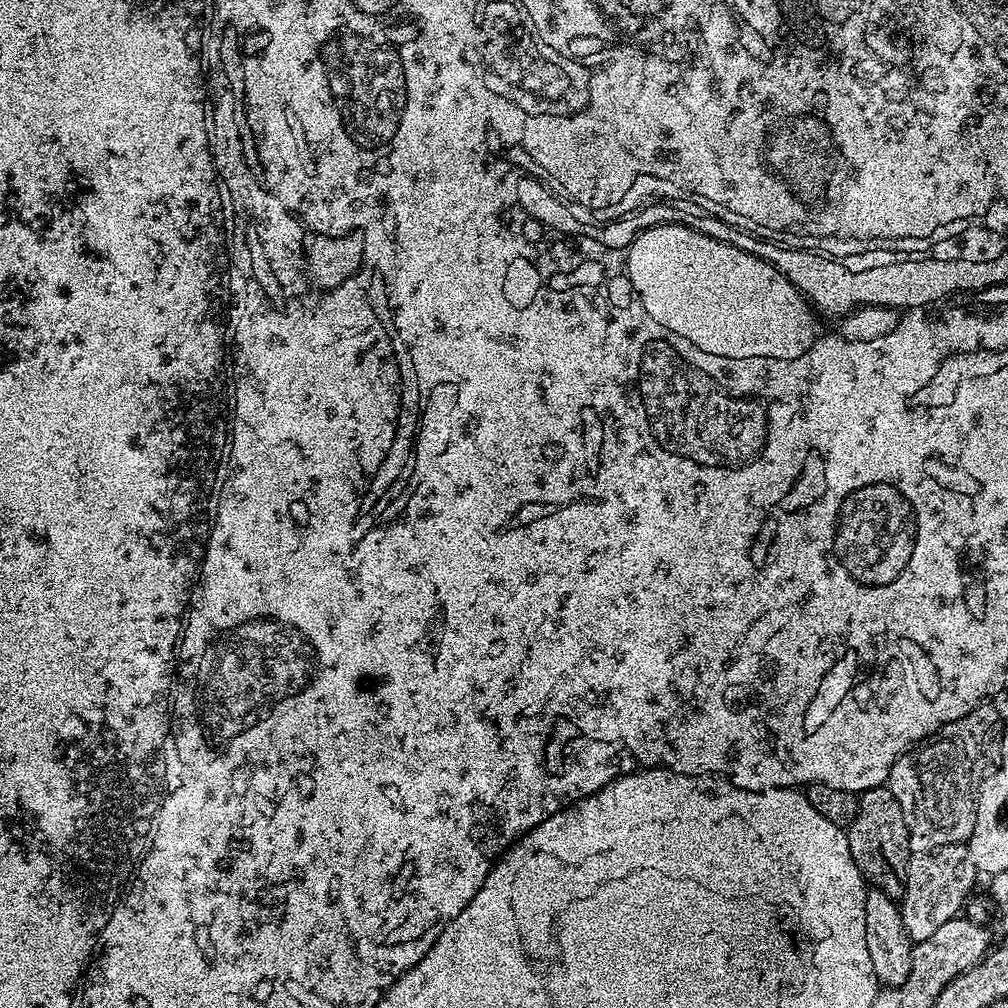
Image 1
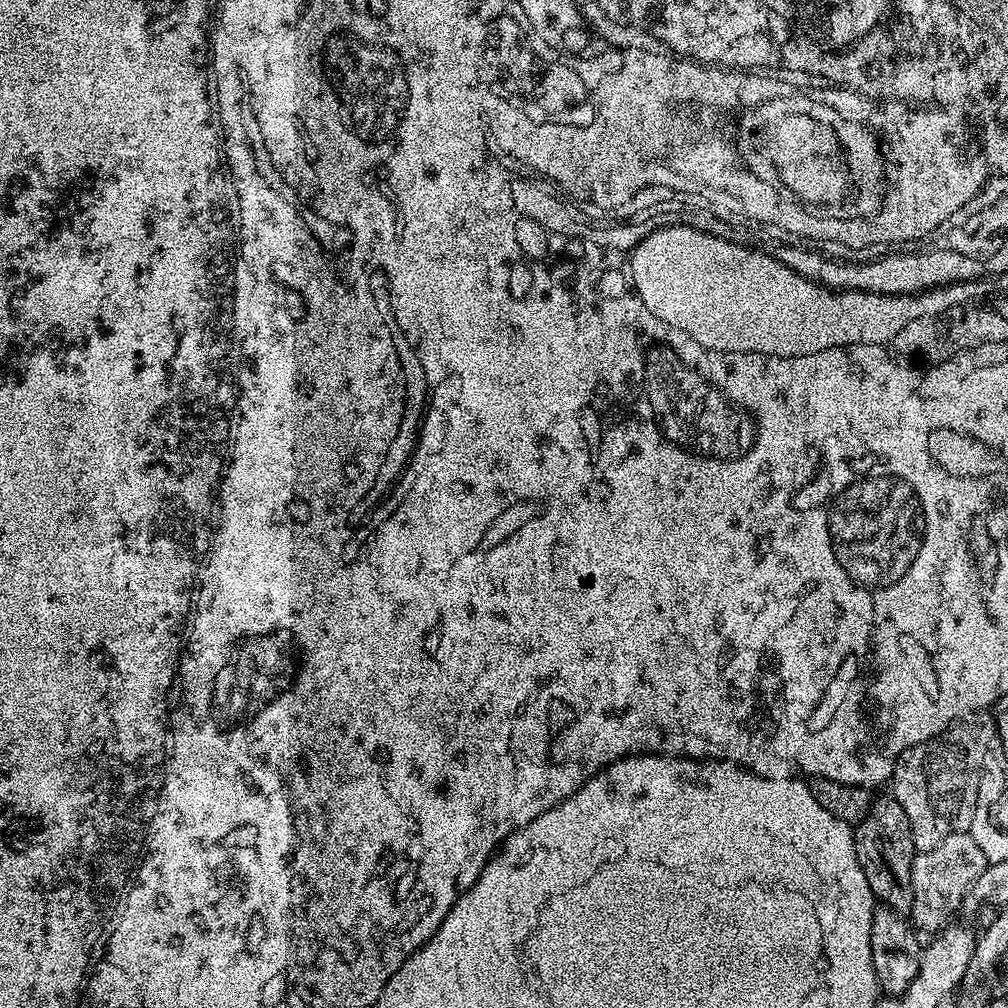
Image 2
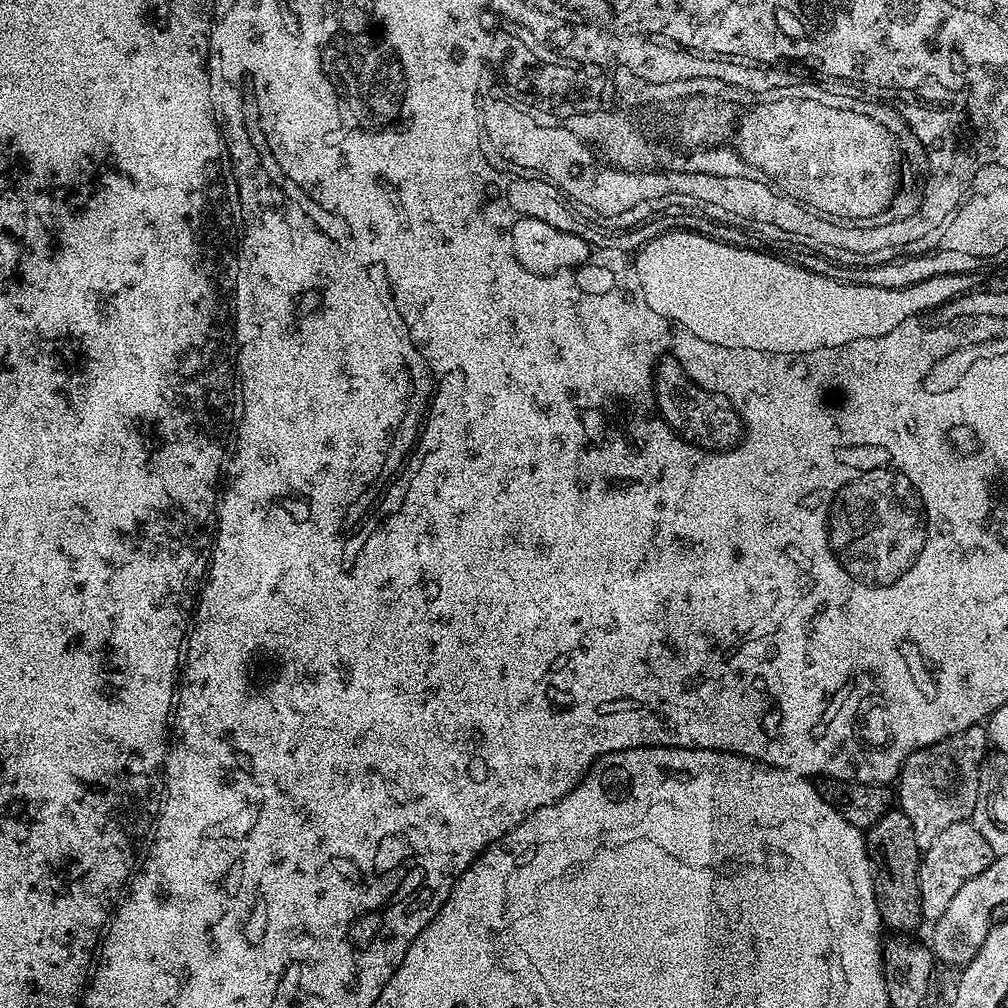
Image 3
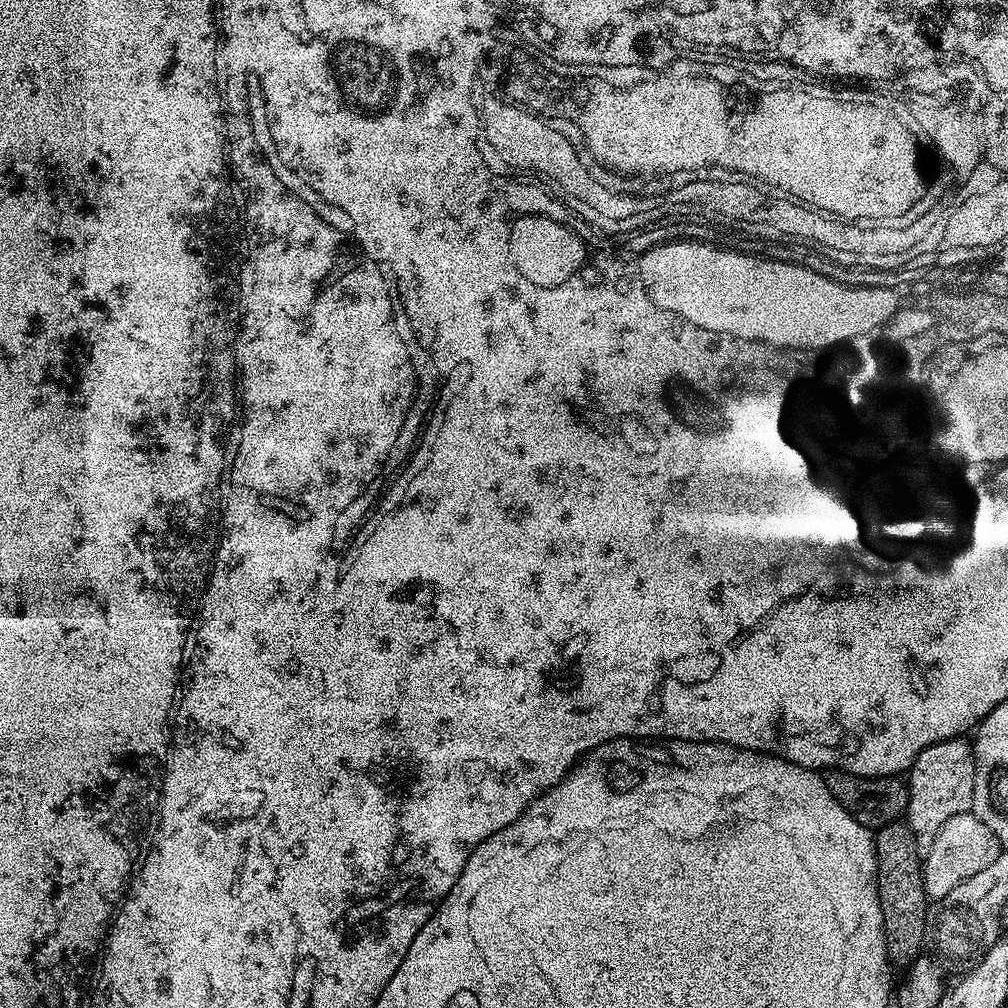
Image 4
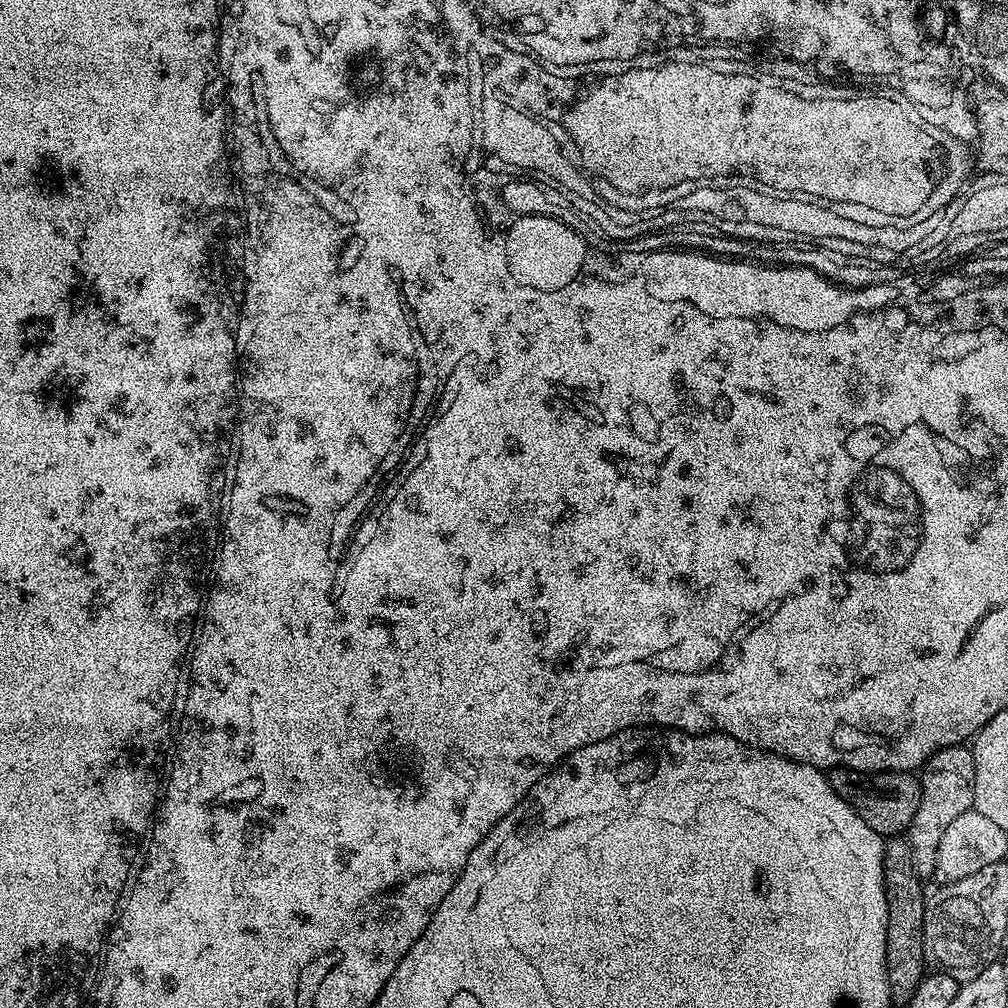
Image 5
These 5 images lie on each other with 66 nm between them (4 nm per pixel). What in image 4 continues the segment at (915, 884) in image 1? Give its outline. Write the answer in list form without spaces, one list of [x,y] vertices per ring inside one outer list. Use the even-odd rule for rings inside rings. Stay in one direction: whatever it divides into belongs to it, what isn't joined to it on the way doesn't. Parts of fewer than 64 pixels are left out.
[[[971,810],[962,814],[954,814],[954,818],[949,818],[938,830],[934,842],[926,849],[926,855],[922,860],[924,870],[924,889],[929,901],[938,902],[954,890],[954,886],[962,886],[966,878],[974,878],[978,870],[986,870],[990,862],[994,862],[1000,857],[1002,849],[994,830],[986,826],[976,817]]]

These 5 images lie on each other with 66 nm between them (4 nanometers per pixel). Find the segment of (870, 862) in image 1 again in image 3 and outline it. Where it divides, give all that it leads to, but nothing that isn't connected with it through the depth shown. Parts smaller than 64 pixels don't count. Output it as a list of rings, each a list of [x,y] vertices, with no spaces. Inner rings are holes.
[[[890,810],[878,818],[871,828],[867,829],[866,839],[868,842],[868,854],[872,857],[874,878],[874,894],[878,902],[880,918],[885,929],[893,928],[891,931],[896,934],[909,934],[922,924],[922,898],[918,890],[920,881],[920,862],[922,859],[922,849],[914,838],[914,826],[910,826],[910,818],[899,810]]]

